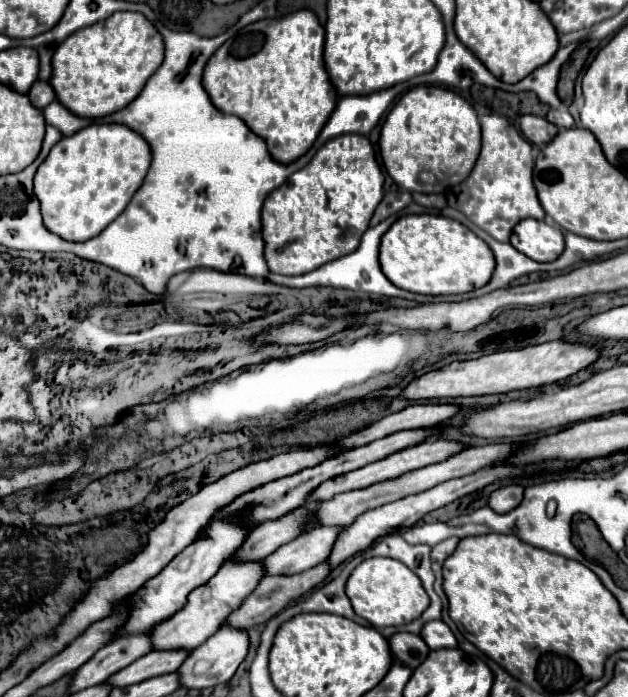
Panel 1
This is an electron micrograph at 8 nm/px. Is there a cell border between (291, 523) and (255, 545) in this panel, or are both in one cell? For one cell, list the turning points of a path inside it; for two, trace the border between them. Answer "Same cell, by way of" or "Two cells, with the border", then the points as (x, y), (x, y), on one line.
Same cell, by way of (275, 538)

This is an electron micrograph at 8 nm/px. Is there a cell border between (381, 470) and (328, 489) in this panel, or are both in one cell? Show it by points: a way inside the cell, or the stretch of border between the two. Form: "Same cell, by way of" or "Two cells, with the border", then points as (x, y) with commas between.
Same cell, by way of (355, 479)

